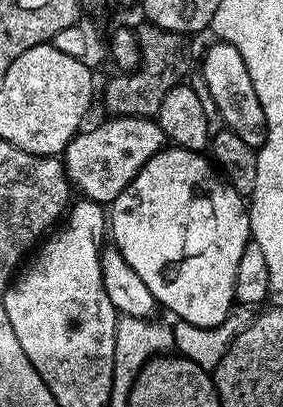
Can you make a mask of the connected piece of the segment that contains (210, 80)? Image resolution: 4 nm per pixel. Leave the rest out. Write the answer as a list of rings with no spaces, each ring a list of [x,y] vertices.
[[[214,42],[202,60],[202,80],[213,111],[216,116],[218,111],[219,118],[226,123],[223,124],[225,131],[237,134],[255,150],[261,148],[266,137],[264,108],[260,106],[260,98],[256,98],[256,86],[252,86],[252,77],[248,75],[248,66],[244,66],[244,58],[240,58],[240,50],[231,44]]]

